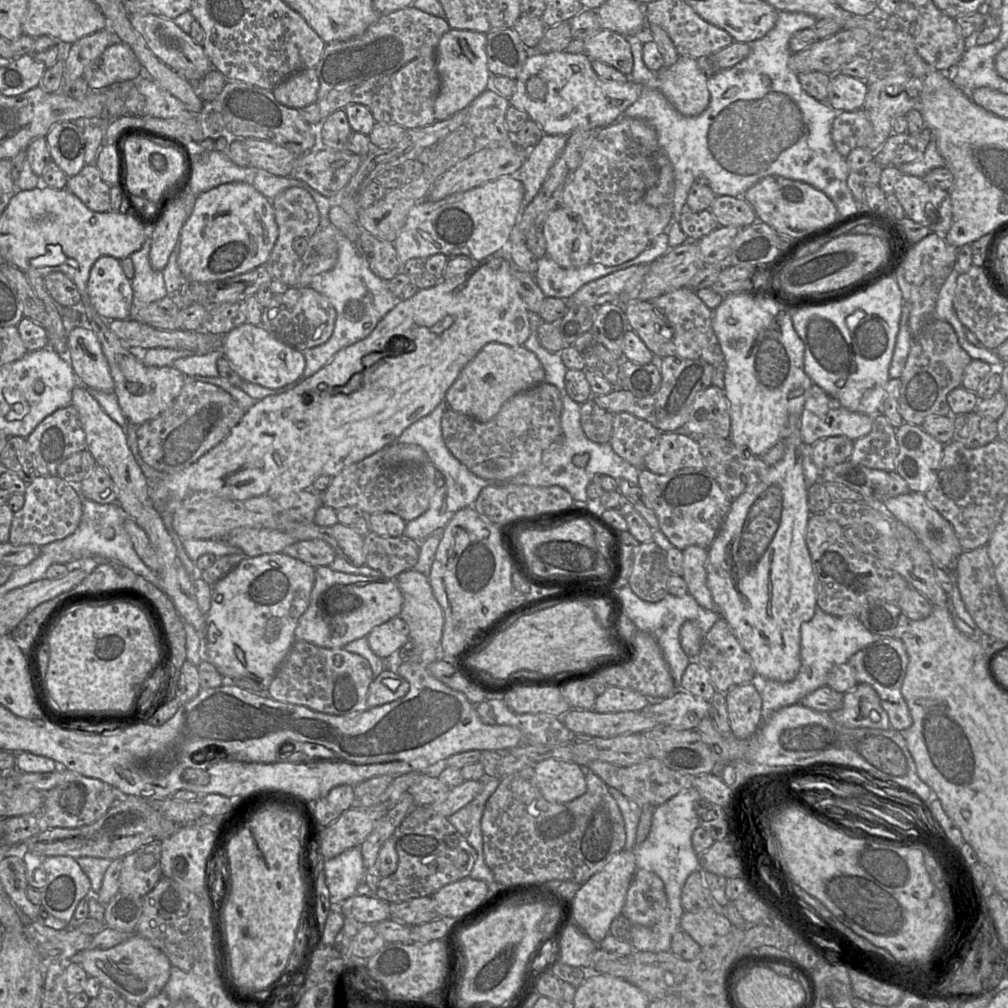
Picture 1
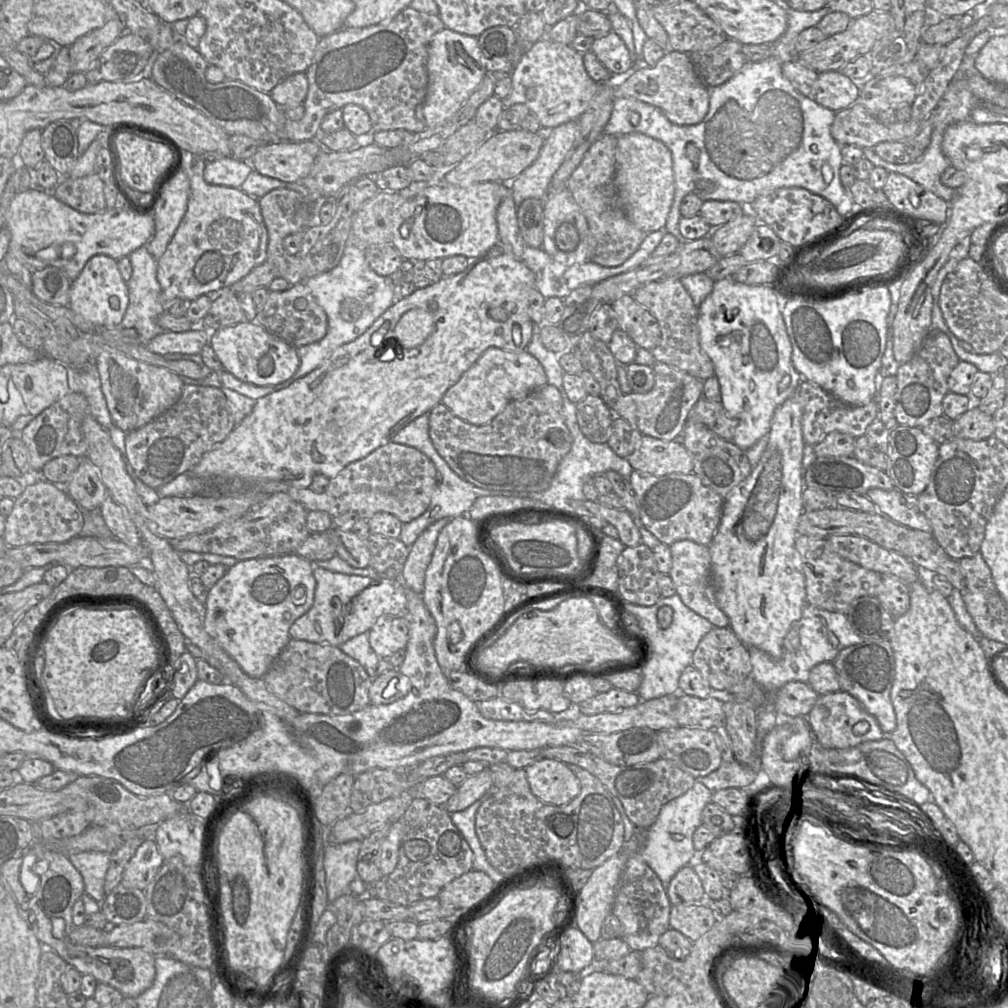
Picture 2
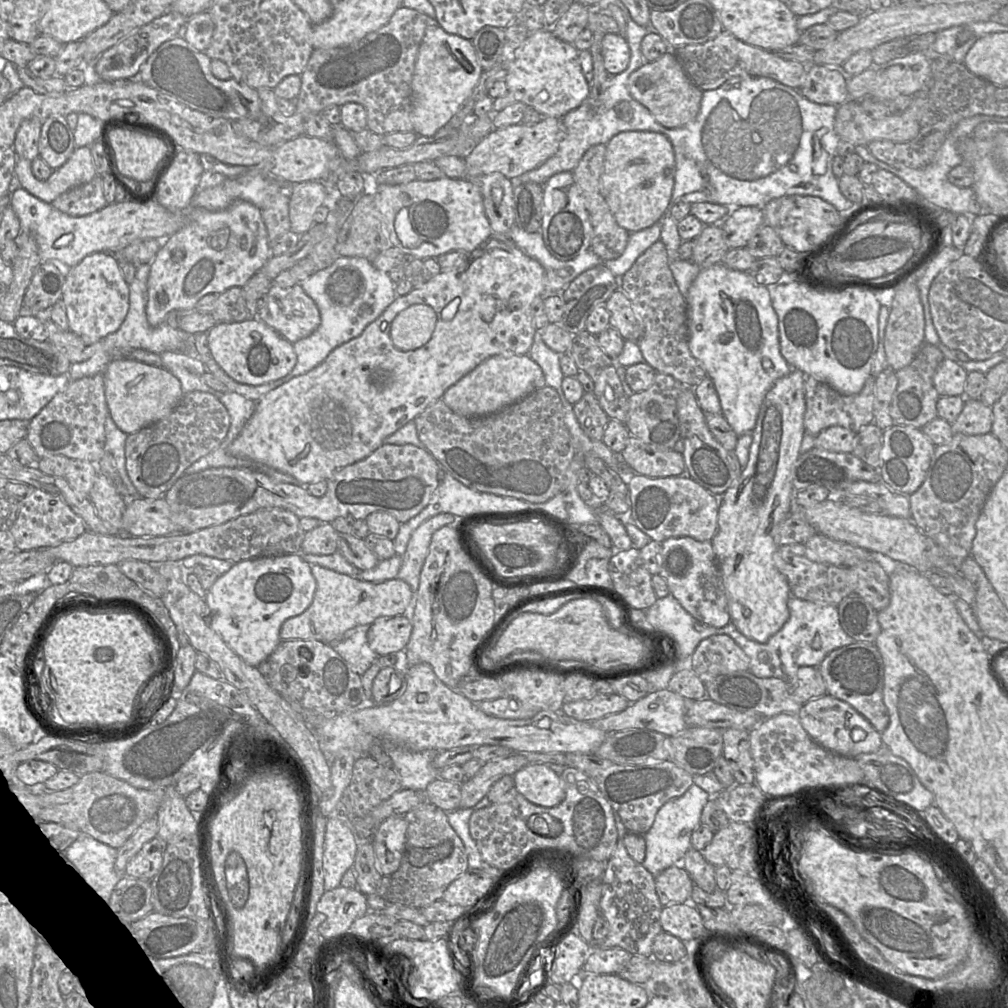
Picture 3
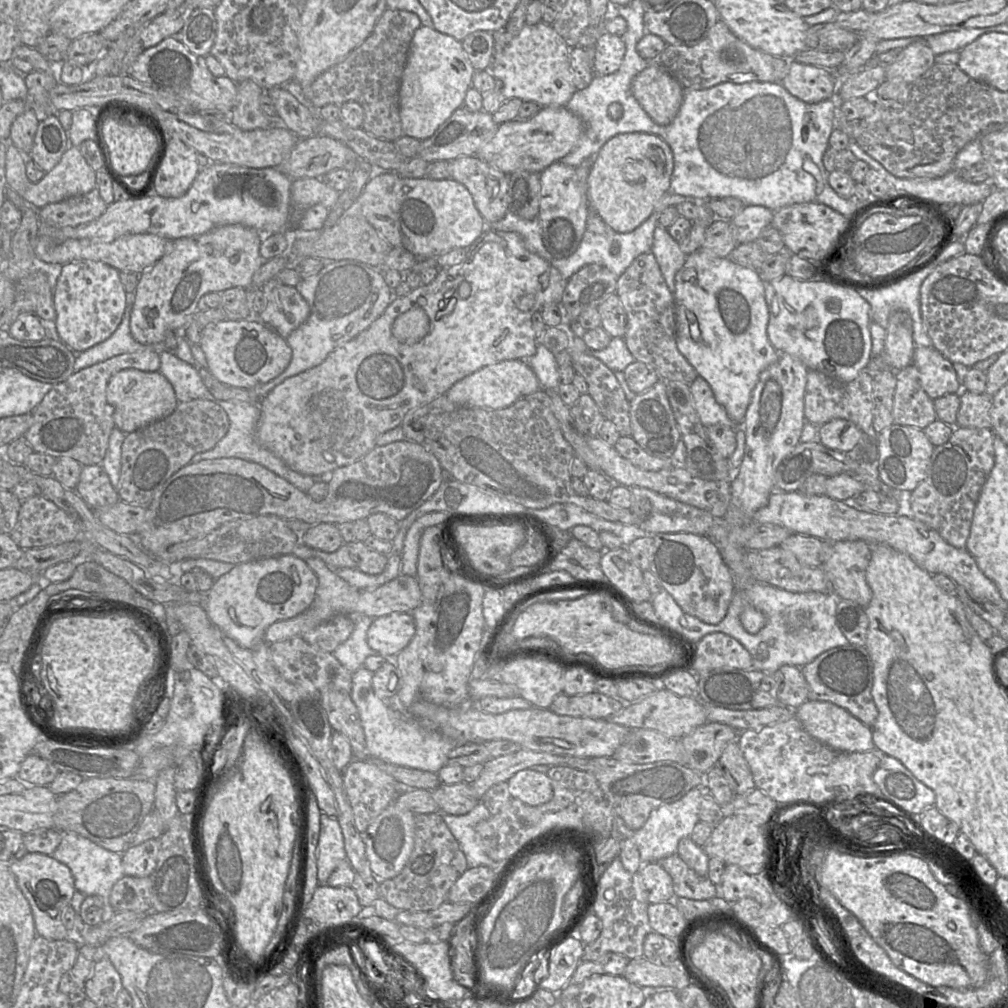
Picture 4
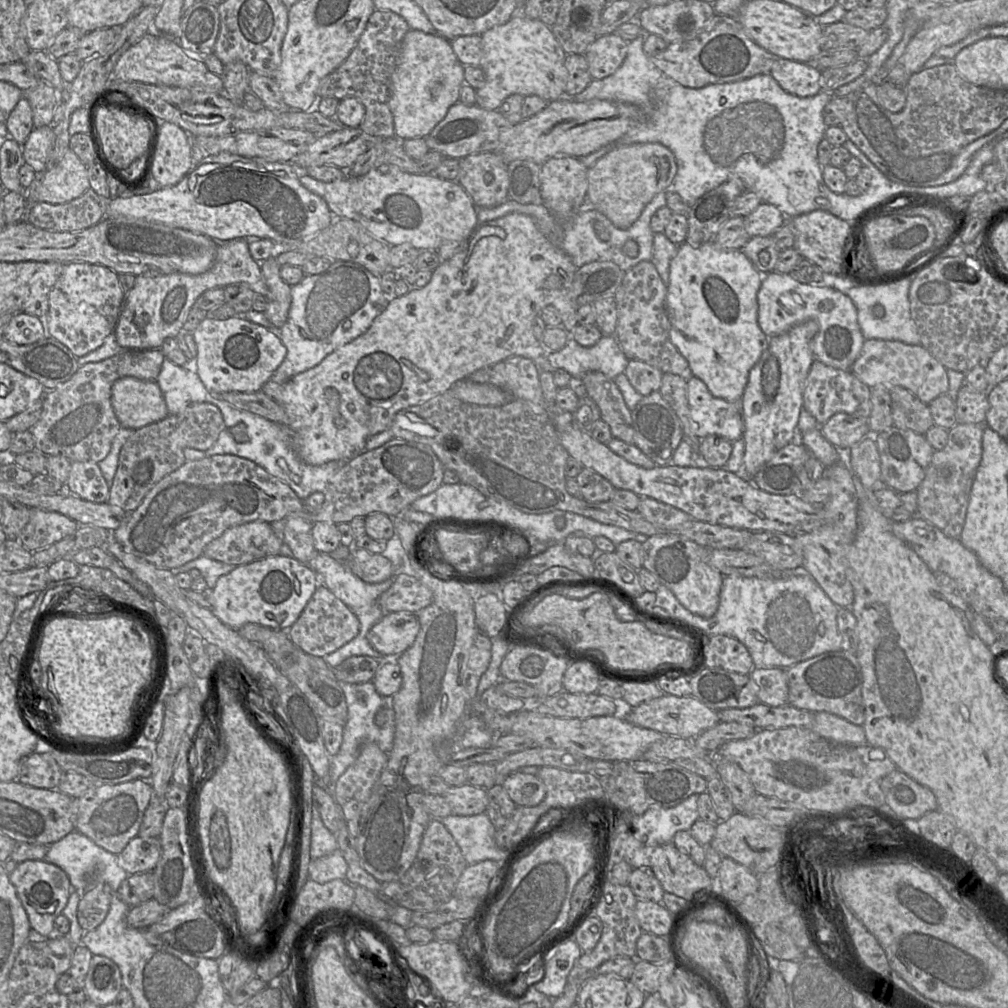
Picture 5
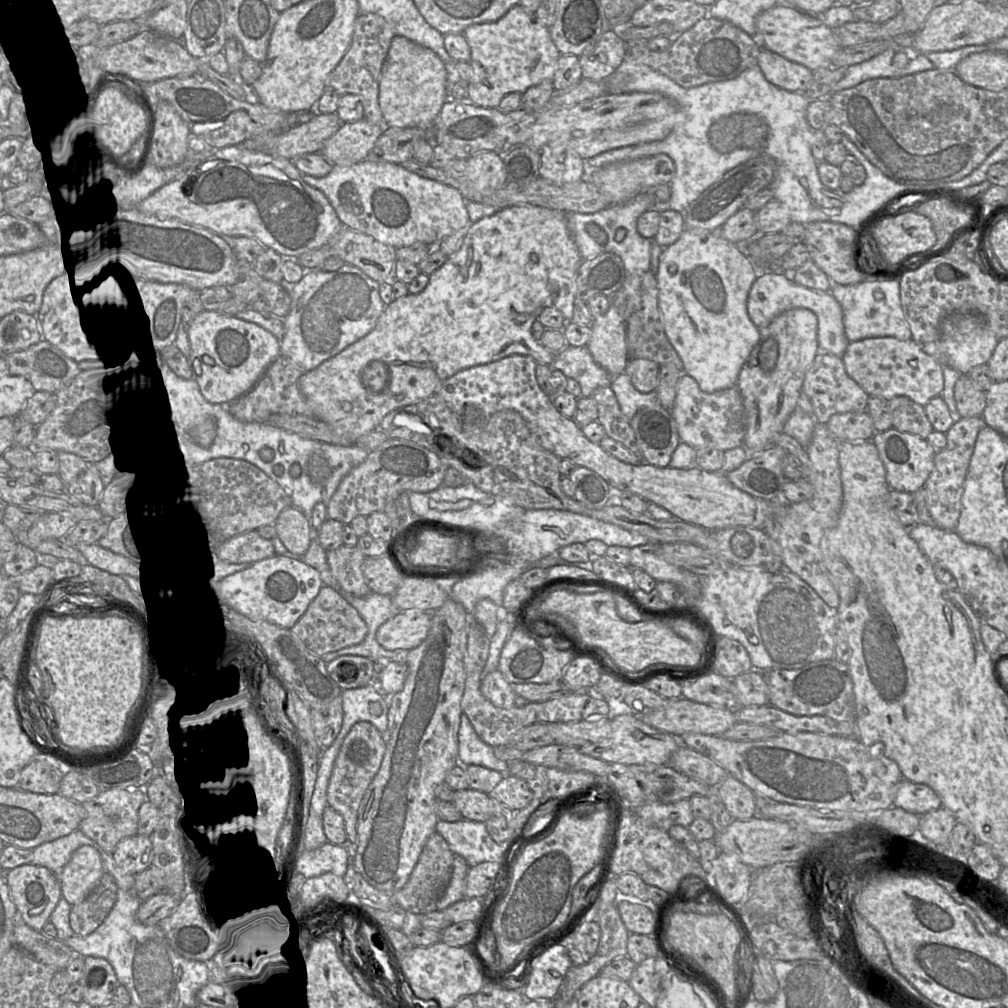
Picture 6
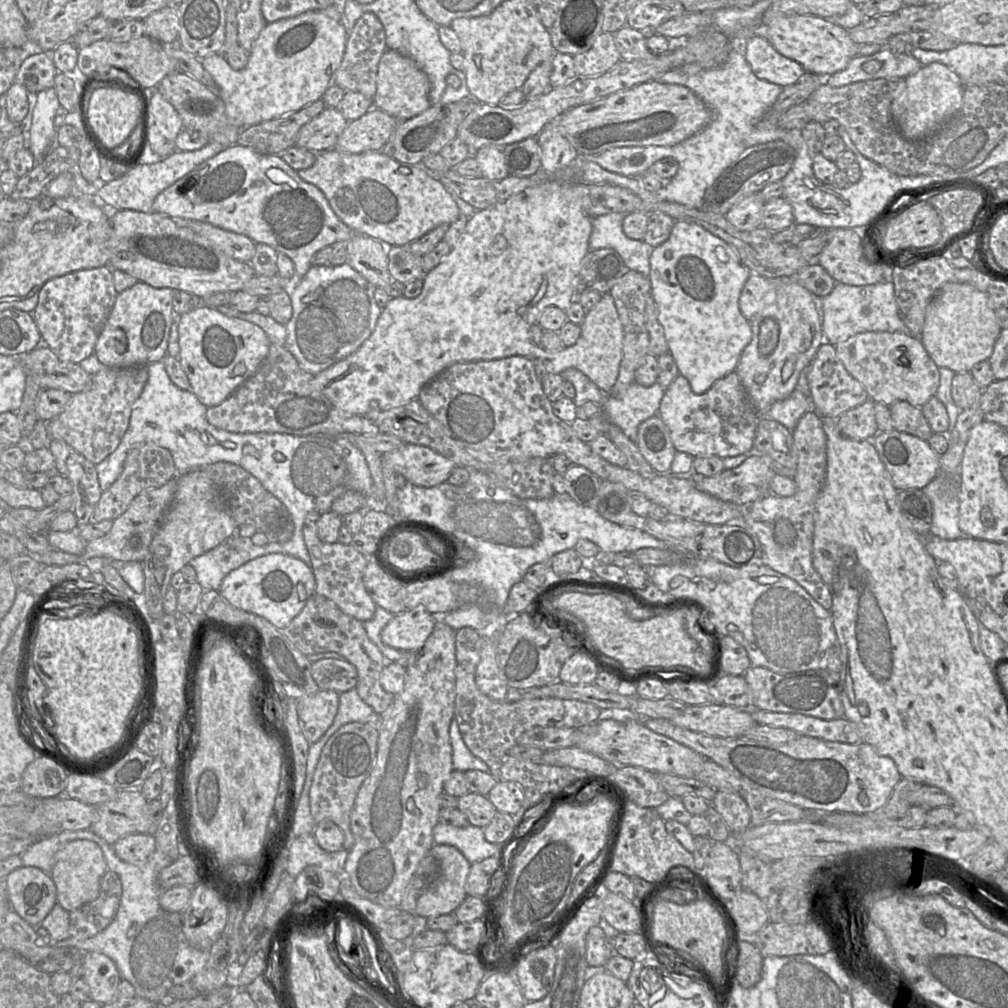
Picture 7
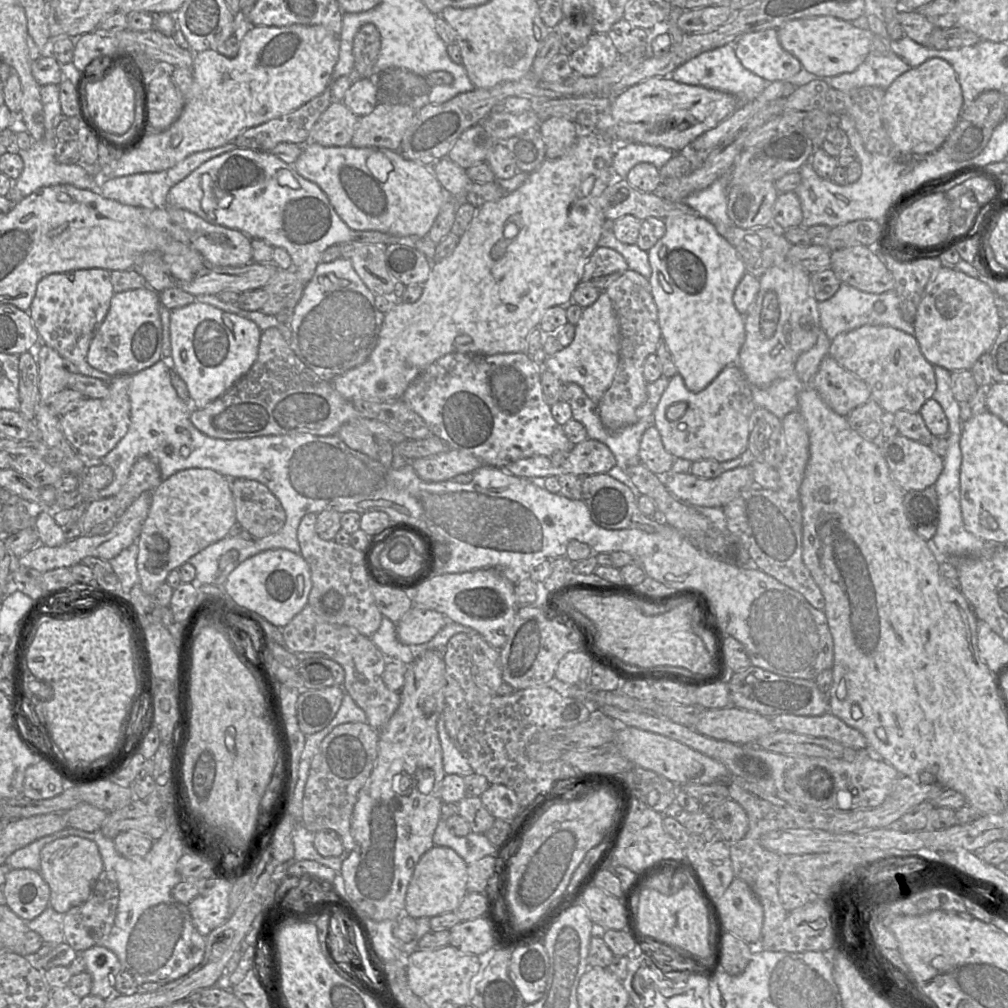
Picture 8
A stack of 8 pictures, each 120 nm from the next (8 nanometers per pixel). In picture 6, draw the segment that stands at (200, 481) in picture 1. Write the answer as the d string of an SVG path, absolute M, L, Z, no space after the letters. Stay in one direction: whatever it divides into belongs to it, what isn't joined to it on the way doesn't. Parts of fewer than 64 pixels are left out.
M519 204L502 208L493 215L483 217L471 223L461 248L456 253L448 256L445 263L429 276L429 282L423 291L418 294L409 293L406 296L393 300L390 304L386 305L370 333L300 377L299 388L306 398L312 416L332 427L334 432L340 436L340 443L338 445L354 445L359 437L379 429L383 418L388 413L432 396L446 379L460 370L490 363L509 355L531 356L537 364L552 365L556 354L535 340L531 328L533 322L546 307L556 307L562 312L567 322L571 321L573 317L578 271L583 259L568 228L566 214L559 210L533 204Z

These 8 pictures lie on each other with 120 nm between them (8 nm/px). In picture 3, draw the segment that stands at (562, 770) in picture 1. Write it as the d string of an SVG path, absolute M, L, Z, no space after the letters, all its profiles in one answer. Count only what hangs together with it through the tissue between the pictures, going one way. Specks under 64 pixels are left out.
M529 763L514 775L514 786L531 803L555 807L565 798L560 775L544 763Z

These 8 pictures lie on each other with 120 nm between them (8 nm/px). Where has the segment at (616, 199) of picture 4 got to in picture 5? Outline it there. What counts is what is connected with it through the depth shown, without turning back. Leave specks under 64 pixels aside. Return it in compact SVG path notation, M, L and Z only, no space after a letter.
M660 143L616 147L588 169L587 206L604 214L617 228L629 228L652 198L671 188L677 172L673 152Z

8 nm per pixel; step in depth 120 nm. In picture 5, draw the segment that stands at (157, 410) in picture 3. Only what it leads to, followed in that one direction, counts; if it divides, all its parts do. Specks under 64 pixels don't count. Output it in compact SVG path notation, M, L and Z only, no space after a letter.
M123 377L114 382L111 403L123 428L137 430L168 415L162 392L155 381Z

